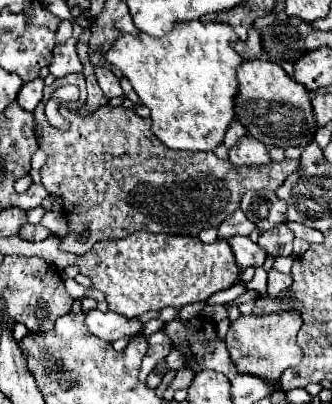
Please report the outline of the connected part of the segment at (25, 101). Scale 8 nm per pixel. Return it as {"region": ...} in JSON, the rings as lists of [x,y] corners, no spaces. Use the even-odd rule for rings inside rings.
{"region":[[[35,79],[35,81],[31,81],[31,83],[25,83],[23,87],[21,87],[21,91],[19,91],[19,95],[17,95],[17,103],[25,109],[25,111],[29,111],[29,113],[33,113],[35,111],[35,107],[39,105],[39,101],[43,99],[43,79]]]}

